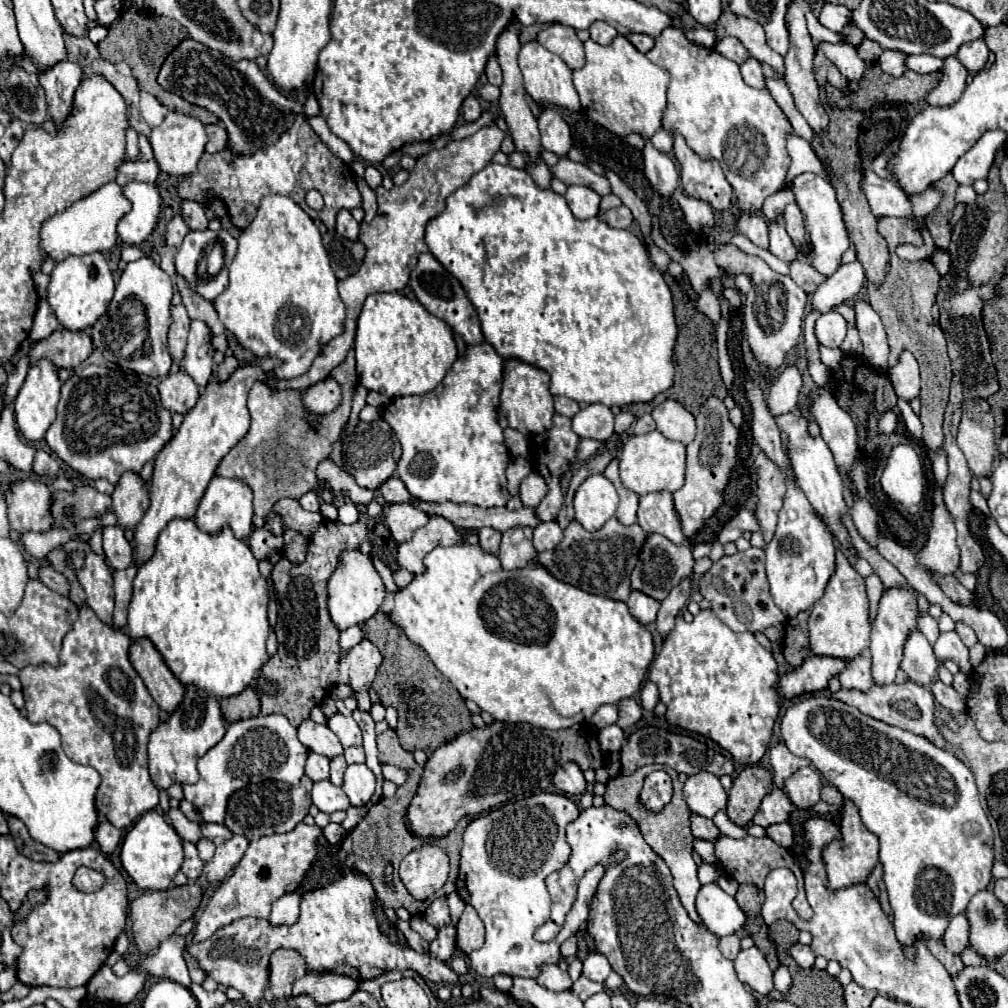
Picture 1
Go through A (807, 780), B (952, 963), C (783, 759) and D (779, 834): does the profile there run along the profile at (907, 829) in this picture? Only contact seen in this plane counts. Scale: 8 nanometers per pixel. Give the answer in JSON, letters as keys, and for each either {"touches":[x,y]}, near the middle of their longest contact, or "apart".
{"A":{"touches":[819,772]},"B":{"touches":[933,938]},"C":{"touches":[796,754]},"D":"apart"}

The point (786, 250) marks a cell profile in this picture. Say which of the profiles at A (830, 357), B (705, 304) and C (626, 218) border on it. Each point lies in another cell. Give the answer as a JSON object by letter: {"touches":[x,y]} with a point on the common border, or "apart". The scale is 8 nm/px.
{"A":"apart","B":"apart","C":"apart"}

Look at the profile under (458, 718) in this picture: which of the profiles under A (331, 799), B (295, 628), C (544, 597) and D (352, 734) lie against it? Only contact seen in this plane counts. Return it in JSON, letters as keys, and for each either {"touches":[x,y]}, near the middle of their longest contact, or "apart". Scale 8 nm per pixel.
{"A":"apart","B":{"touches":[381,658]},"C":{"touches":[428,656]},"D":"apart"}

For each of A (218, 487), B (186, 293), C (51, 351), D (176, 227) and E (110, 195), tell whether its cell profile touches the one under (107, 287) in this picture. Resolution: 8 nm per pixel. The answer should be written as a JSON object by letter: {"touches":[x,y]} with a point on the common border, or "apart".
{"A":"apart","B":"apart","C":{"touches":[74,330]},"D":"apart","E":{"touches":[81,254]}}

